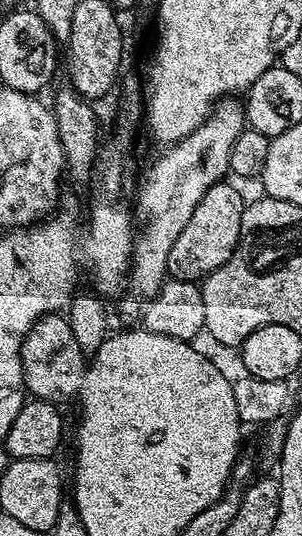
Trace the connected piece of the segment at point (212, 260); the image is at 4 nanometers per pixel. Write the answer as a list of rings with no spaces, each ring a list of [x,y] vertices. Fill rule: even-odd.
[[[222,182],[211,186],[211,190],[207,190],[207,194],[203,194],[203,202],[199,202],[199,206],[195,206],[195,214],[191,214],[191,218],[187,221],[187,226],[183,226],[179,238],[175,238],[175,246],[171,246],[171,254],[167,254],[167,273],[172,279],[200,282],[215,270],[219,270],[219,266],[223,266],[227,262],[227,258],[231,258],[231,254],[239,242],[239,226],[243,222],[243,210],[247,200],[246,197],[241,197],[241,192],[235,185],[229,183]]]

